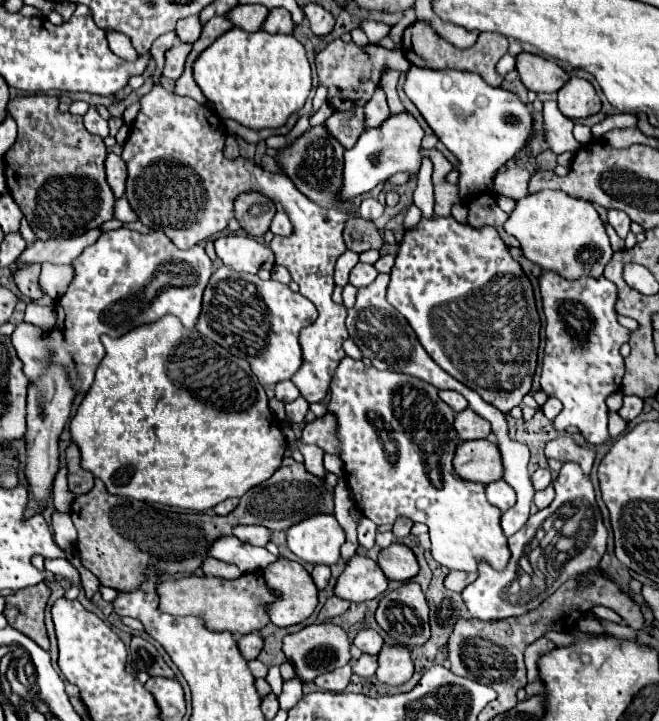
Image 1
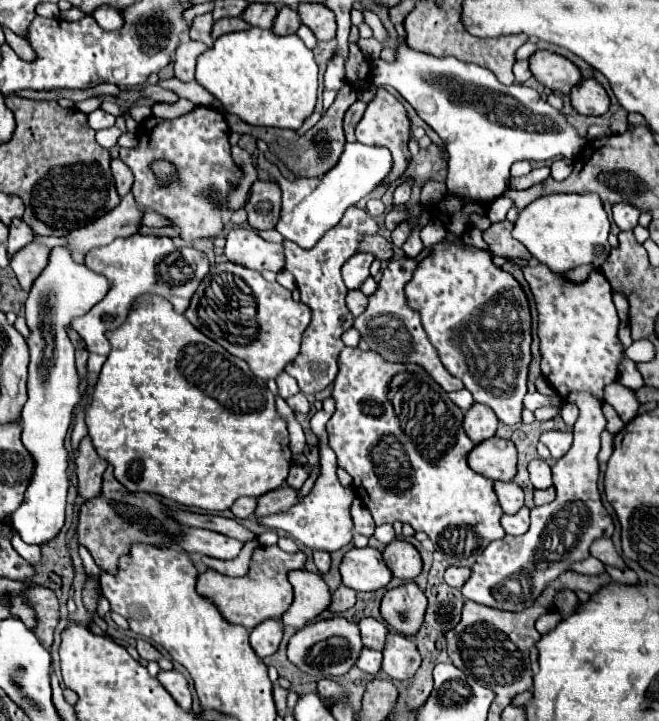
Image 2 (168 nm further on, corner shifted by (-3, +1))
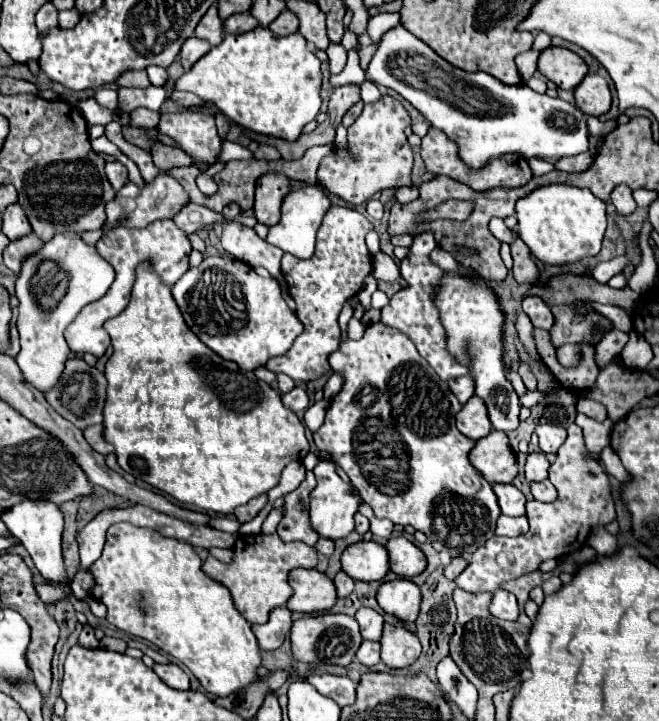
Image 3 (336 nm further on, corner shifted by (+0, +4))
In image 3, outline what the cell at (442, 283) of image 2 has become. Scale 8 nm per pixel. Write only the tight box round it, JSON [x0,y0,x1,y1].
[436,273,520,433]

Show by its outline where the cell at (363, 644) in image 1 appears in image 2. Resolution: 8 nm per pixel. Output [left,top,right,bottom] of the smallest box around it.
[359,618,387,650]

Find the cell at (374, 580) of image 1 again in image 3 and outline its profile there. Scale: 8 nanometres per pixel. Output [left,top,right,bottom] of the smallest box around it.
[342,541,388,581]

